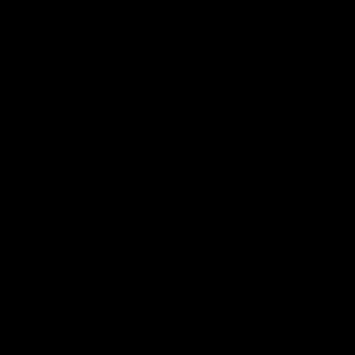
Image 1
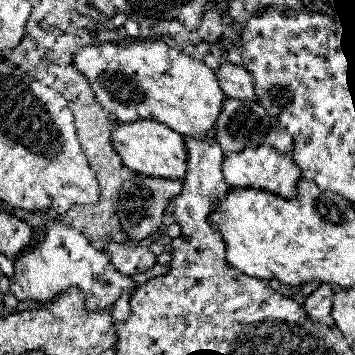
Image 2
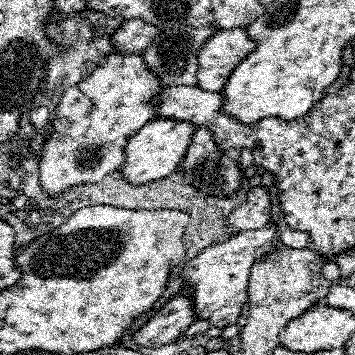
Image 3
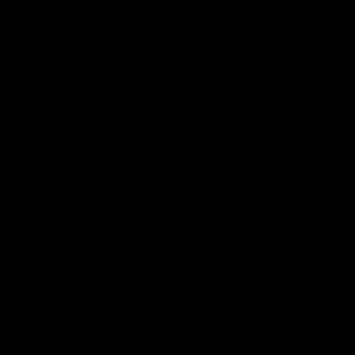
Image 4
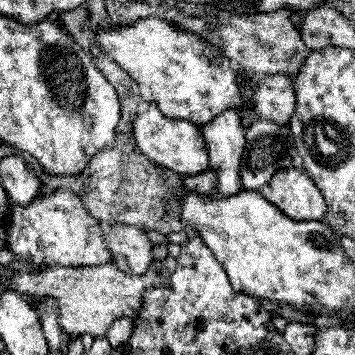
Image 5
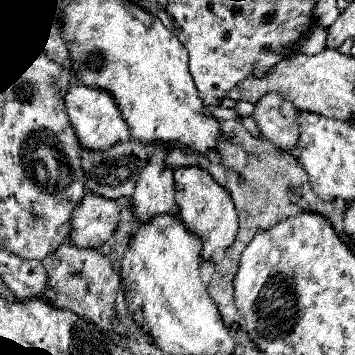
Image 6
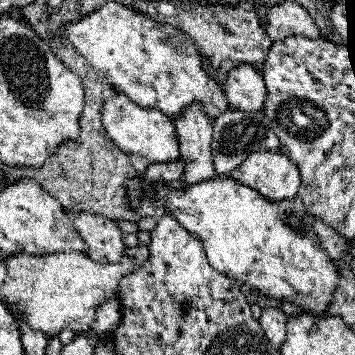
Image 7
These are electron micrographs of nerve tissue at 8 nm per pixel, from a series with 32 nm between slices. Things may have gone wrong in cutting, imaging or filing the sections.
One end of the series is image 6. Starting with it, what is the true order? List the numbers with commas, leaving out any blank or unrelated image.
6, 5, 7, 3, 2

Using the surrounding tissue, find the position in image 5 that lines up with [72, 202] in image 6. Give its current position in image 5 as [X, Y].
[296, 113]

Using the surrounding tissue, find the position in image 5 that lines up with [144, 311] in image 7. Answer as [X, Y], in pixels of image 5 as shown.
[155, 325]

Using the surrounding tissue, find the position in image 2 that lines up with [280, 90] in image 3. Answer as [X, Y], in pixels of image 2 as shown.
[253, 240]

